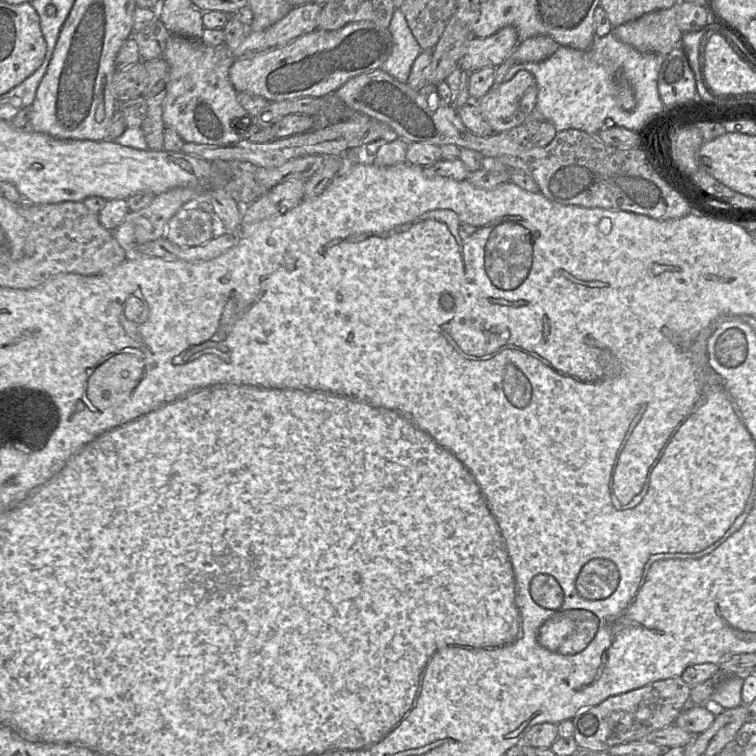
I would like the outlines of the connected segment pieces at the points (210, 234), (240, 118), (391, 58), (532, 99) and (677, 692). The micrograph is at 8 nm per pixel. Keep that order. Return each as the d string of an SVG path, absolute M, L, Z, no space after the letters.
M183 206L168 222L165 237L181 248L201 246L214 238L214 220L202 207Z
M171 35L162 58L170 67L162 118L187 143L230 145L242 139L241 133L257 129L257 119L238 102L229 79L234 58L225 45L209 46L202 40Z
M395 8L388 29L392 35L393 48L380 68L398 81L406 82L415 59L422 51L421 46L399 8Z
M526 70L518 71L509 81L495 84L481 98L474 100L482 115L494 133L508 132L522 124L534 110L537 101L538 86L532 73Z
M681 676L673 677L611 696L598 705L581 708L572 719L573 738L579 749L596 752L607 752L612 746L640 740L675 722L689 698L690 688Z

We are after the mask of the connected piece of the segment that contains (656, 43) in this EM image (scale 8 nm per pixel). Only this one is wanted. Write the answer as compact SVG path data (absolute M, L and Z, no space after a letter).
M674 6L655 10L613 27L611 33L621 42L641 52L669 54L679 46L683 32L676 22Z

